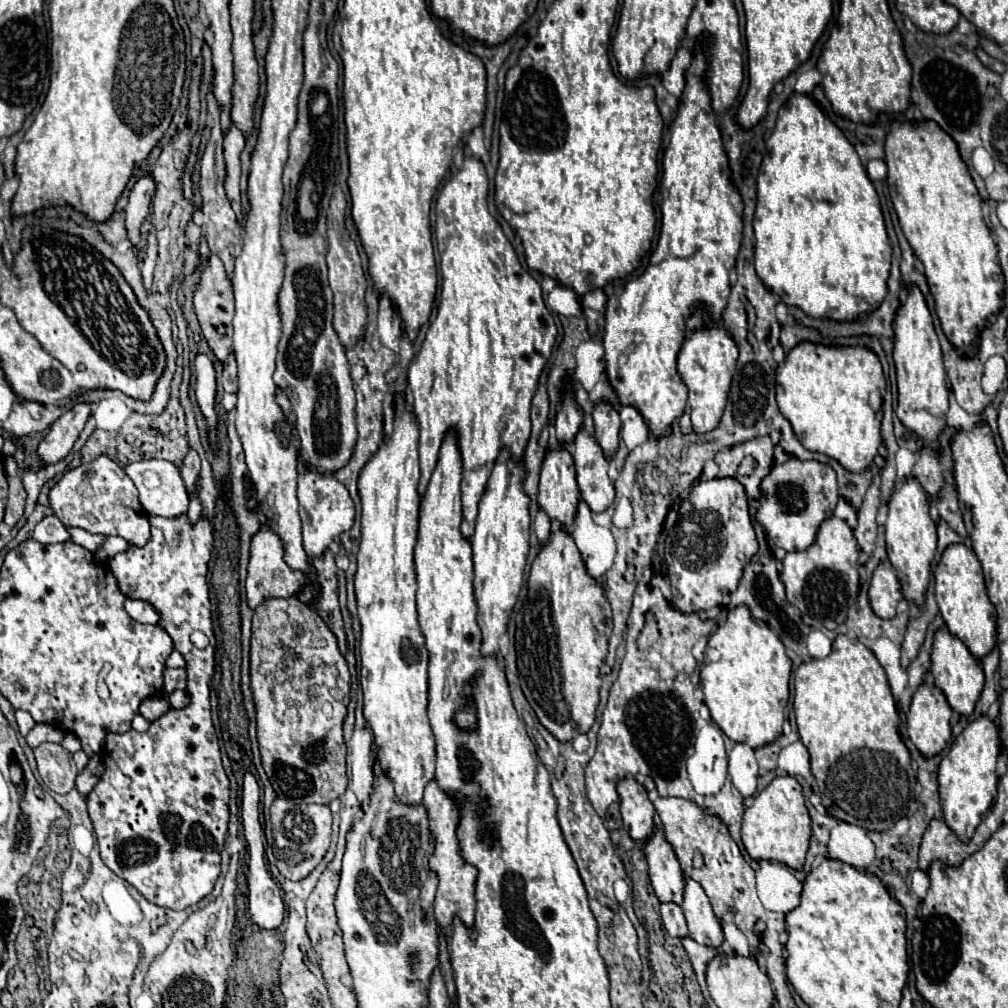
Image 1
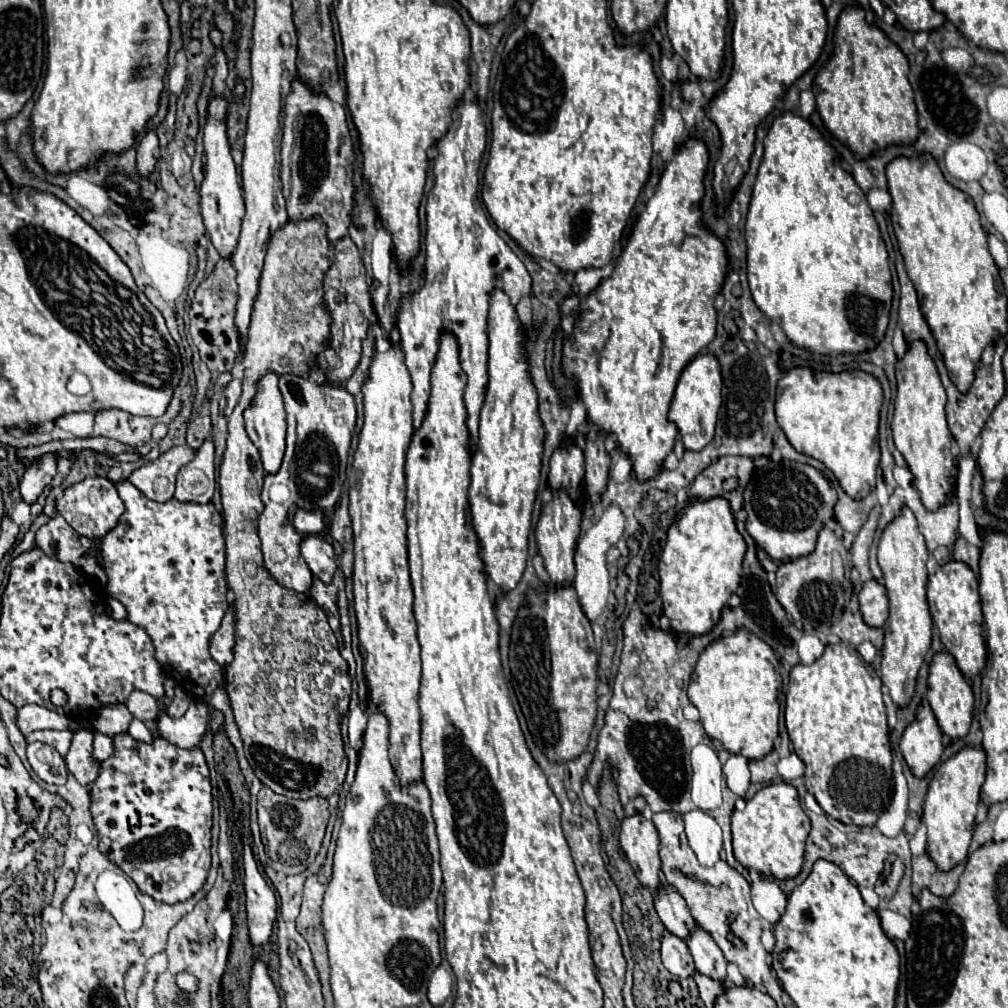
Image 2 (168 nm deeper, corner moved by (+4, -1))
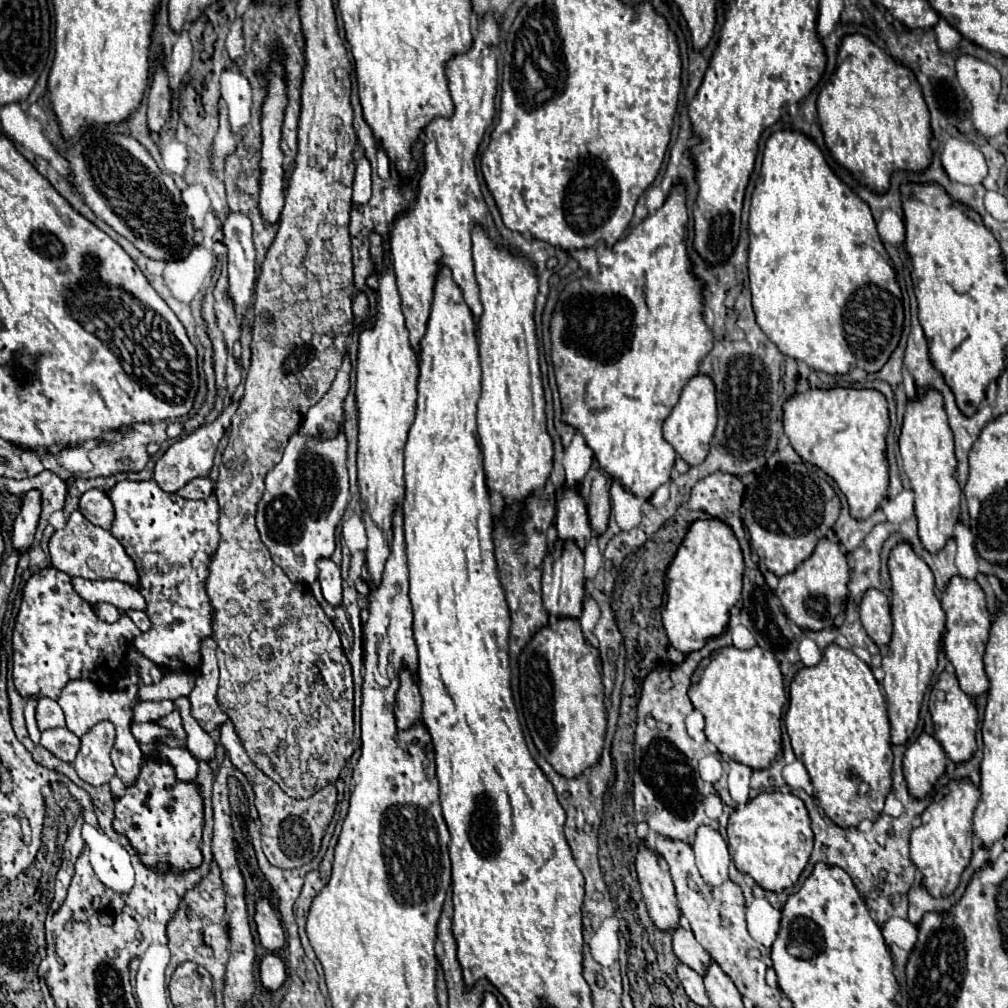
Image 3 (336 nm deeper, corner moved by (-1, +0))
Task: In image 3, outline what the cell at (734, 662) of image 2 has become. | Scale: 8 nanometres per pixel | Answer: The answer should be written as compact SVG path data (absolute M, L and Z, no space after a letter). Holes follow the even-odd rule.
M733 645L721 647L713 651L709 657L705 657L699 667L695 669L691 677L691 689L689 699L697 711L705 717L705 735L707 739L723 753L729 755L733 761L747 763L751 769L767 767L781 749L781 713L783 705L787 701L785 687L783 687L783 675L779 669L779 663L771 651L763 651L761 647L751 649L737 649Z

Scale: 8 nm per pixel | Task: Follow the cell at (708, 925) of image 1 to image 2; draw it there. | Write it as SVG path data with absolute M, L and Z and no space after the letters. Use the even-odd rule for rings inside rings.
M696 926L696 930L686 940L686 946L690 948L690 954L694 958L698 972L702 972L704 976L710 976L722 986L728 986L726 958L722 956L722 950L716 946L716 942L706 930Z

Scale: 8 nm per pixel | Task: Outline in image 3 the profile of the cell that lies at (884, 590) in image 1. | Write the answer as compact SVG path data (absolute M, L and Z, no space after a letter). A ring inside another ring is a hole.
M867 589L859 607L861 607L861 623L865 625L869 637L877 645L887 645L893 631L889 599L879 589Z

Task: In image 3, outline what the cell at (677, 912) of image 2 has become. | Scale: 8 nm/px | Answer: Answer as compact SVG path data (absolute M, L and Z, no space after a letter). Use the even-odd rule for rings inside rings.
M677 927L673 931L673 949L675 949L675 955L679 957L679 961L687 963L699 975L705 975L705 971L707 971L707 967L711 963L711 957L703 949L703 945L695 939L691 929Z

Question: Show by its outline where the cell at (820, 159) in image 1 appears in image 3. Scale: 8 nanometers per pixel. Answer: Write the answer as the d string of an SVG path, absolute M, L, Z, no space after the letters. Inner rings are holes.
M777 131L765 143L761 173L759 173L759 179L757 179L753 197L751 197L749 241L751 241L749 243L749 285L751 285L751 293L753 293L753 311L757 315L759 327L779 347L779 351L783 355L789 355L789 357L795 357L795 359L803 359L809 367L813 367L817 371L831 373L831 375L847 373L847 371L851 371L855 367L873 373L873 371L879 371L887 363L889 355L893 353L893 349L899 343L901 329L903 329L901 289L897 285L889 253L885 251L885 245L883 245L883 241L881 241L881 237L877 233L877 225L875 225L875 219L871 215L869 205L859 195L855 195L835 175L835 171L829 167L825 155L817 147L817 143L811 137L807 137L805 133L801 133L801 131Z

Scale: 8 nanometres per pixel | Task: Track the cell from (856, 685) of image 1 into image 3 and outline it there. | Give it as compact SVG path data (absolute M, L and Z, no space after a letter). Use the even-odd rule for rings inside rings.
M831 643L819 665L795 673L789 687L785 727L795 755L811 775L825 815L839 827L857 827L863 819L875 821L891 791L893 753L887 701L869 665L851 649ZM859 783L867 783L869 793L859 795Z

